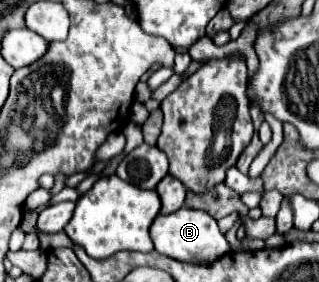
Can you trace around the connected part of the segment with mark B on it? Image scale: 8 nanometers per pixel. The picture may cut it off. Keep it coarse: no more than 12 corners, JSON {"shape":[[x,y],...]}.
{"shape":[[198,209],[158,215],[158,253],[214,263],[230,253],[216,219]]}

